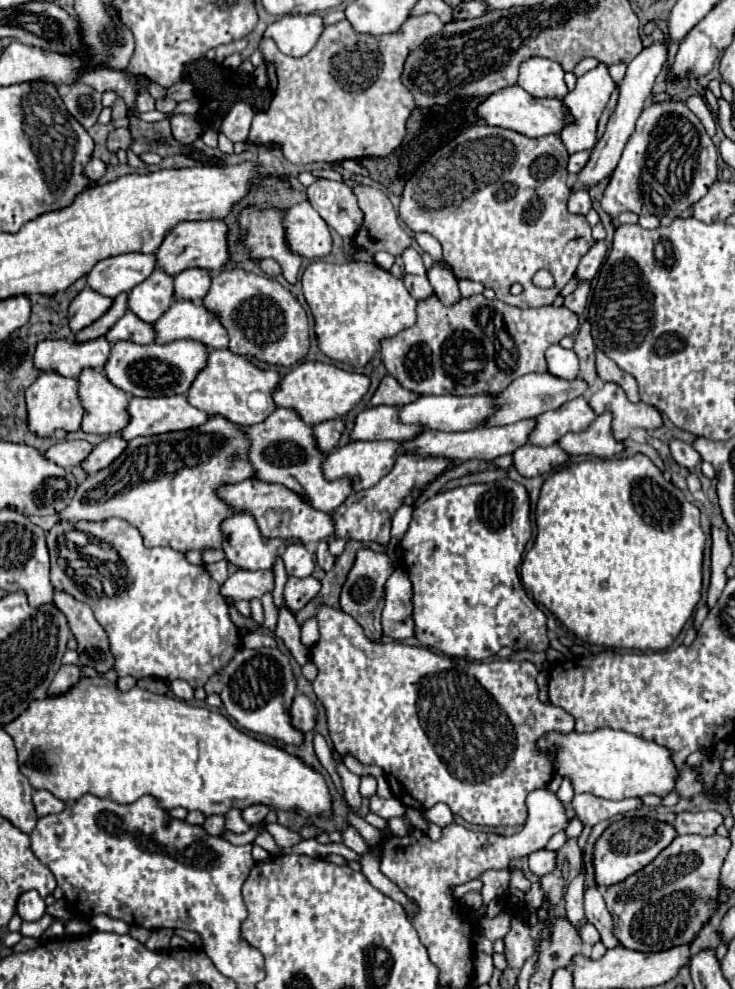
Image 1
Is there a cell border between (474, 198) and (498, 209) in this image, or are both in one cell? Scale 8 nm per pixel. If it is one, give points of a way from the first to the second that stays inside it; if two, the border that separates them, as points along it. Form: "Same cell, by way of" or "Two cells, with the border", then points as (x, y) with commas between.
Same cell, by way of (486, 200)

